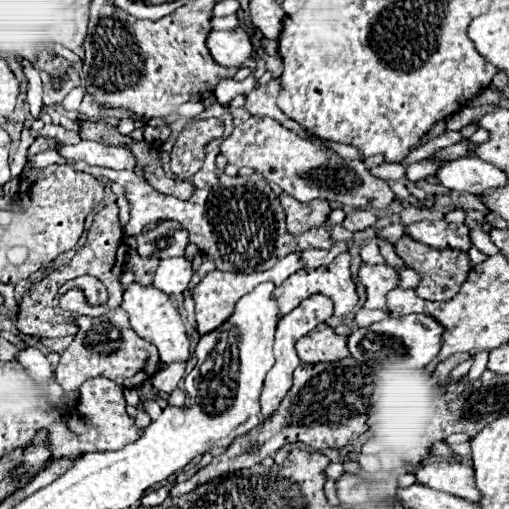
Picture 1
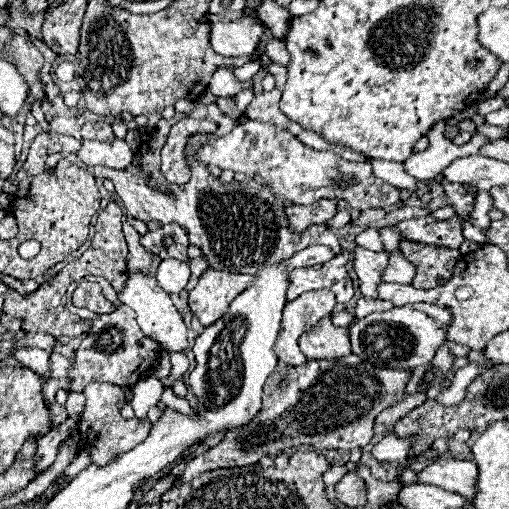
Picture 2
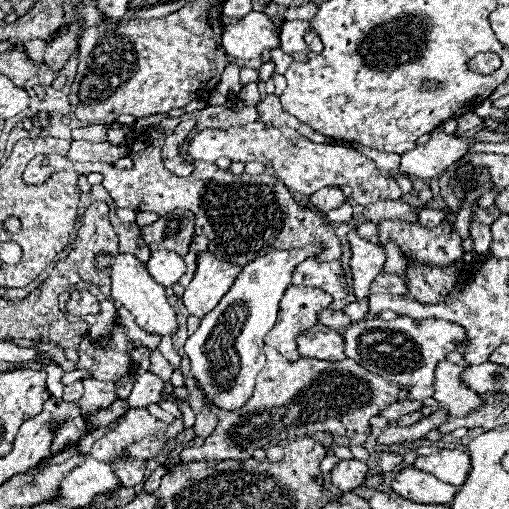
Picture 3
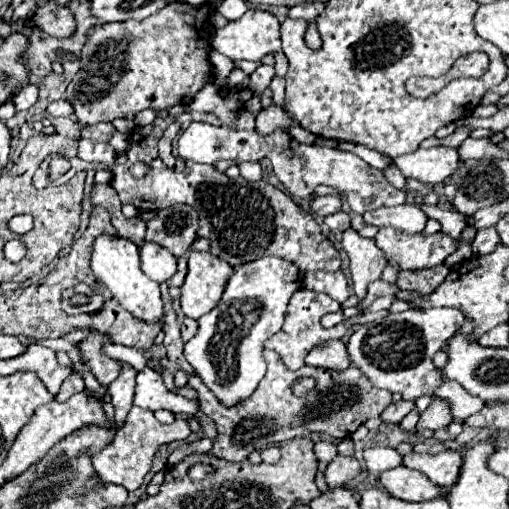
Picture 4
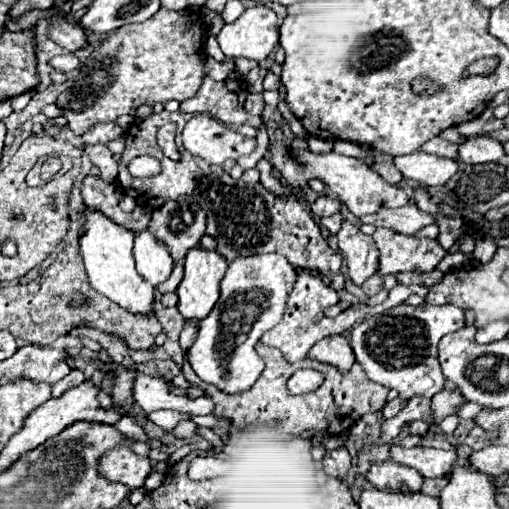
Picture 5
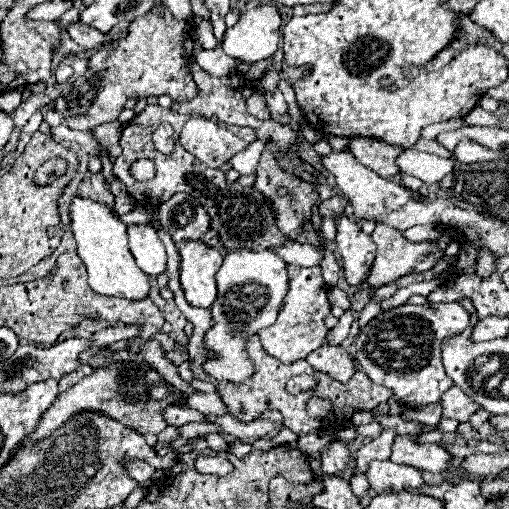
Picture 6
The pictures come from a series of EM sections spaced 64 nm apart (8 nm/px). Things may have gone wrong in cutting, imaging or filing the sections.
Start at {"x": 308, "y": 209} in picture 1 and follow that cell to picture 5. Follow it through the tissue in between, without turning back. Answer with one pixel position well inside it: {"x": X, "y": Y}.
{"x": 325, "y": 207}

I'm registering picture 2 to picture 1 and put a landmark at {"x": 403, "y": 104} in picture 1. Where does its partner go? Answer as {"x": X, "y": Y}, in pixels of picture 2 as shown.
{"x": 406, "y": 104}

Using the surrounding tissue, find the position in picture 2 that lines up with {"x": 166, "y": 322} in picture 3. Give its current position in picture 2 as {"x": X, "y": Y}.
{"x": 170, "y": 325}

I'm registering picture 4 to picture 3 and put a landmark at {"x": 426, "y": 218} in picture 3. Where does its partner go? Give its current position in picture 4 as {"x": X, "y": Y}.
{"x": 430, "y": 220}

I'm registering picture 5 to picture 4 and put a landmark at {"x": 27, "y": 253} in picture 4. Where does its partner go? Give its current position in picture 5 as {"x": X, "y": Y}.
{"x": 24, "y": 250}

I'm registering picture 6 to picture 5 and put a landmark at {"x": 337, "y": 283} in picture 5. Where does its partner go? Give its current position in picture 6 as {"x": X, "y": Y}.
{"x": 335, "y": 289}

